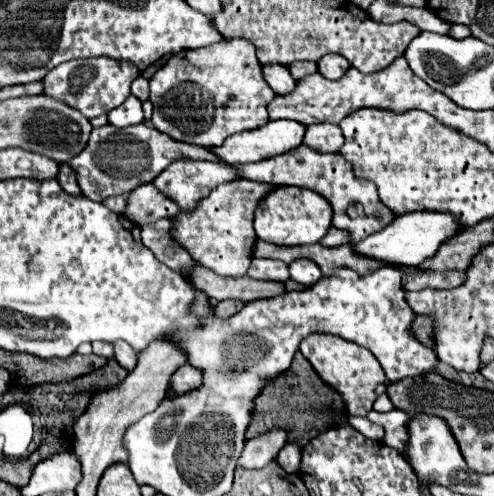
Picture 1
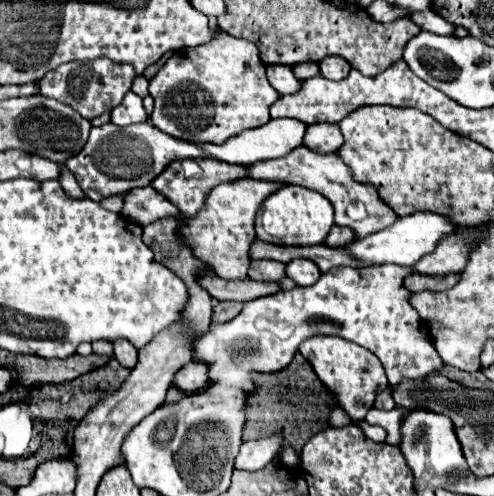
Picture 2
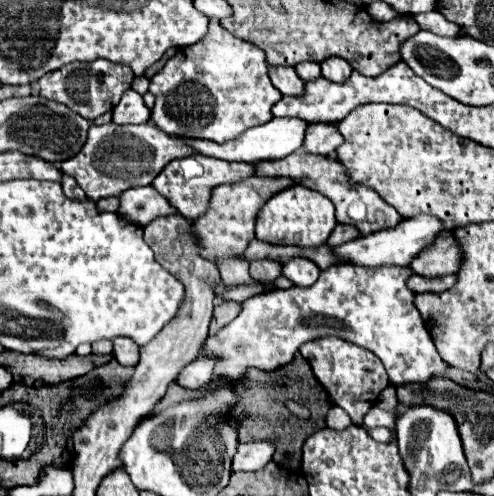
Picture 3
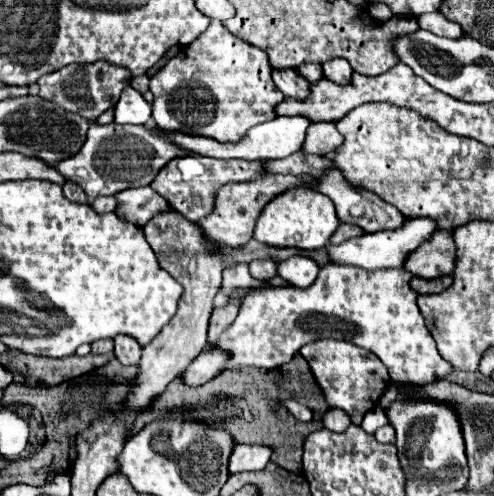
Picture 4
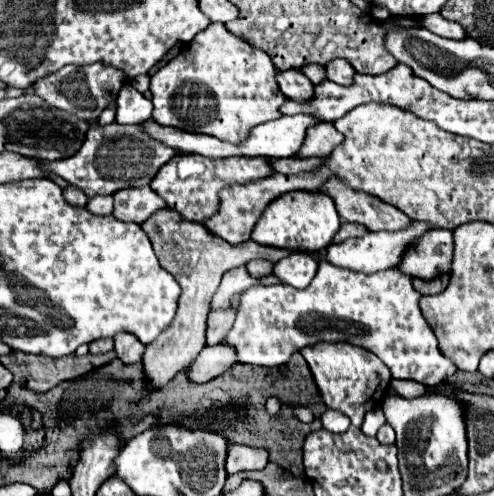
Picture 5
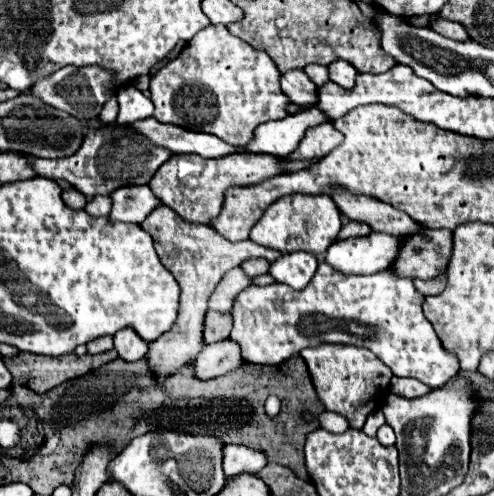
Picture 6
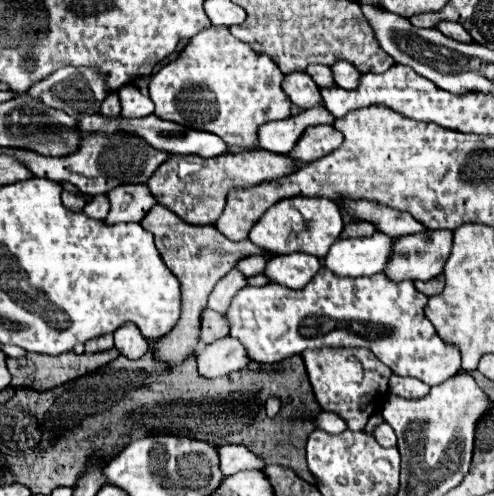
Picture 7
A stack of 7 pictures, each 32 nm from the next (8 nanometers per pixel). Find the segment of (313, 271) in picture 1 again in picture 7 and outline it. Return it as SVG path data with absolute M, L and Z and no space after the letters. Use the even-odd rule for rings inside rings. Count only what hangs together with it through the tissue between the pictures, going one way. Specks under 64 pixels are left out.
M304 252L288 254L288 256L272 256L268 258L264 276L270 282L288 286L288 288L304 288L310 278L320 272L322 262L316 256L308 256Z

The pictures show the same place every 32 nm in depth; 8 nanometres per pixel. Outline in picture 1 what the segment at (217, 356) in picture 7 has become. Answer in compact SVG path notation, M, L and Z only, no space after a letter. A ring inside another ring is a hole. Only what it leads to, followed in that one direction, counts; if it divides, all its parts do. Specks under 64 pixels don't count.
M184 364L182 368L178 368L170 380L170 388L176 394L184 394L190 390L196 390L204 380L204 372L192 364Z

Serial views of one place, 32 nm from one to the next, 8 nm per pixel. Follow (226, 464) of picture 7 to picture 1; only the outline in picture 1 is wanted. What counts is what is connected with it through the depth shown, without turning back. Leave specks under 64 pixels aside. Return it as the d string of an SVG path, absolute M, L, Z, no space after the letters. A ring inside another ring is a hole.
M272 430L264 436L246 440L244 450L238 458L240 468L264 468L268 462L272 462L280 448L286 444L286 430Z

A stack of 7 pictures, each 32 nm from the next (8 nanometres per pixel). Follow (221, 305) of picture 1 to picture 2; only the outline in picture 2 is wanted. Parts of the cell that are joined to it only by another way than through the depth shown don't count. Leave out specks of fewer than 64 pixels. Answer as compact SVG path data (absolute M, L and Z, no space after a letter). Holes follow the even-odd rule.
M220 302L220 304L214 306L212 324L226 324L234 316L238 316L240 310L242 310L242 304L240 302Z

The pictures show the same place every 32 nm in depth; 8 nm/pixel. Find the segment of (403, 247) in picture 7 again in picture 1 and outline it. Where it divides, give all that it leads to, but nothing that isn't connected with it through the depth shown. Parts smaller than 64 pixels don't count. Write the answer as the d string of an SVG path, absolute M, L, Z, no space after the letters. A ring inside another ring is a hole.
M472 230L458 232L452 240L446 240L436 256L430 260L424 260L424 264L418 266L418 270L436 270L436 272L448 272L448 270L466 270L472 256L478 252L478 238L472 234Z

